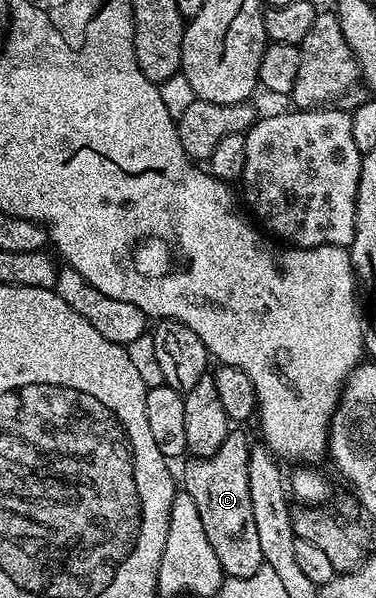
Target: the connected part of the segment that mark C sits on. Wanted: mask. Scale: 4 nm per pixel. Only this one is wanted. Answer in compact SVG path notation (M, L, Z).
M244 429L229 430L226 441L218 445L218 453L193 458L192 464L184 471L184 483L182 479L183 490L194 501L194 506L198 509L198 517L202 517L202 526L206 528L206 537L218 556L225 576L230 579L251 577L264 566L262 548L258 542L258 528L254 525L254 508L250 503L250 449L252 446Z

